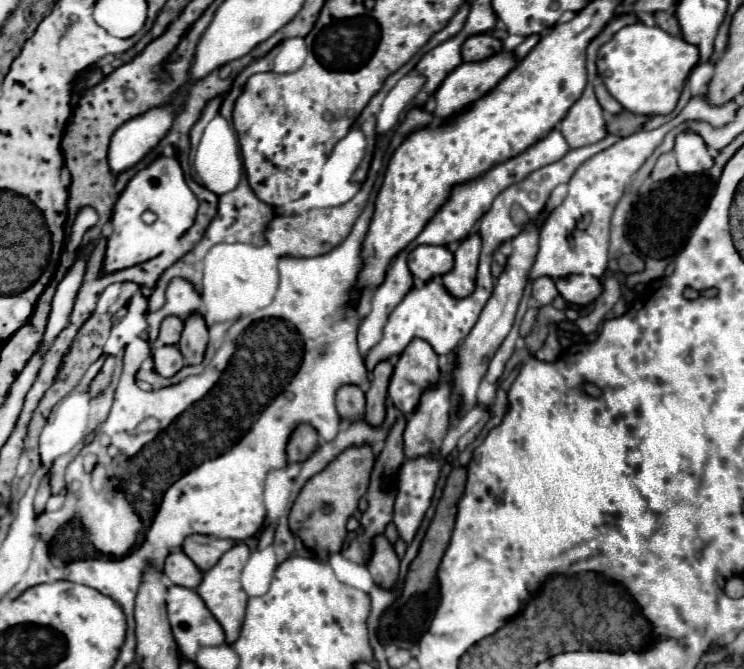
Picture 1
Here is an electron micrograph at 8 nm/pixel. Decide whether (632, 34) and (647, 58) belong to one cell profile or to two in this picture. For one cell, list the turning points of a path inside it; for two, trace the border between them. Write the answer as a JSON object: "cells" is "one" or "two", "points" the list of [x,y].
{"cells":"one","points":[[643,44]]}

